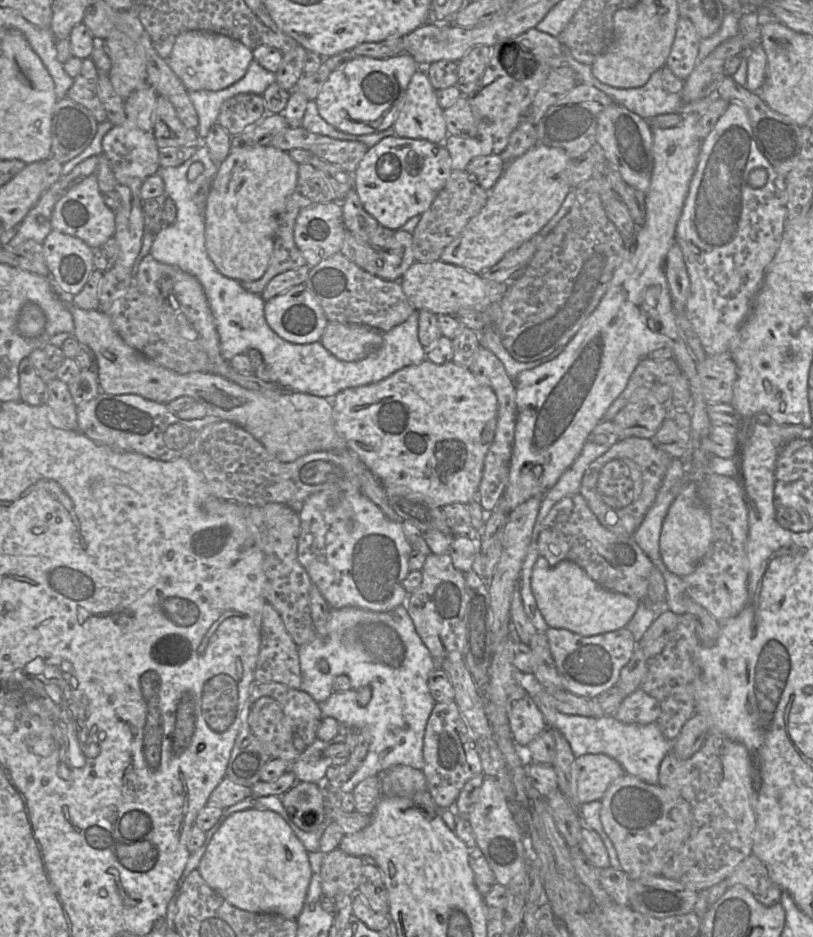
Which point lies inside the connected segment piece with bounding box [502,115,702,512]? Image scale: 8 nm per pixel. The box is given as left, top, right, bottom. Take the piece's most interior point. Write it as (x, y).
(559, 403)

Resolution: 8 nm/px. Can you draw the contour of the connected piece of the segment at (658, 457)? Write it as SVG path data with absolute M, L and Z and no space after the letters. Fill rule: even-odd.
M638 437L622 439L611 445L606 453L590 464L583 475L579 493L586 499L589 508L605 528L616 534L631 536L652 508L673 459L659 449L652 439Z

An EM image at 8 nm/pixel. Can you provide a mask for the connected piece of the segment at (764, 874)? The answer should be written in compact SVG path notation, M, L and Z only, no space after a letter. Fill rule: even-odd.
M754 854L745 858L727 877L728 887L741 884L764 906L780 903L782 889L768 874L765 864Z

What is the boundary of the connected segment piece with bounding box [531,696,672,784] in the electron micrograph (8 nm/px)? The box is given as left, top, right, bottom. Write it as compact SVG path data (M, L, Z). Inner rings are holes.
M533 697L543 714L547 729L559 731L569 742L576 757L585 754L605 754L618 761L625 772L648 784L658 784L659 767L663 758L672 752L671 741L662 733L657 722L646 725L626 724L612 715L586 717L558 712Z

